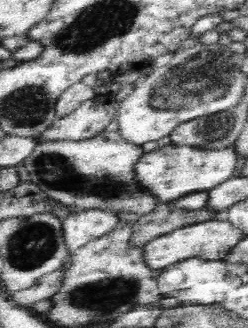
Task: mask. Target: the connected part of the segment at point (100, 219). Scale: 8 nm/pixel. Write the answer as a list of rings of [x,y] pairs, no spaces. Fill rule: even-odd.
[[[91,207],[73,210],[62,222],[64,240],[71,252],[75,251],[87,242],[110,233],[119,221],[118,215],[110,211]]]

